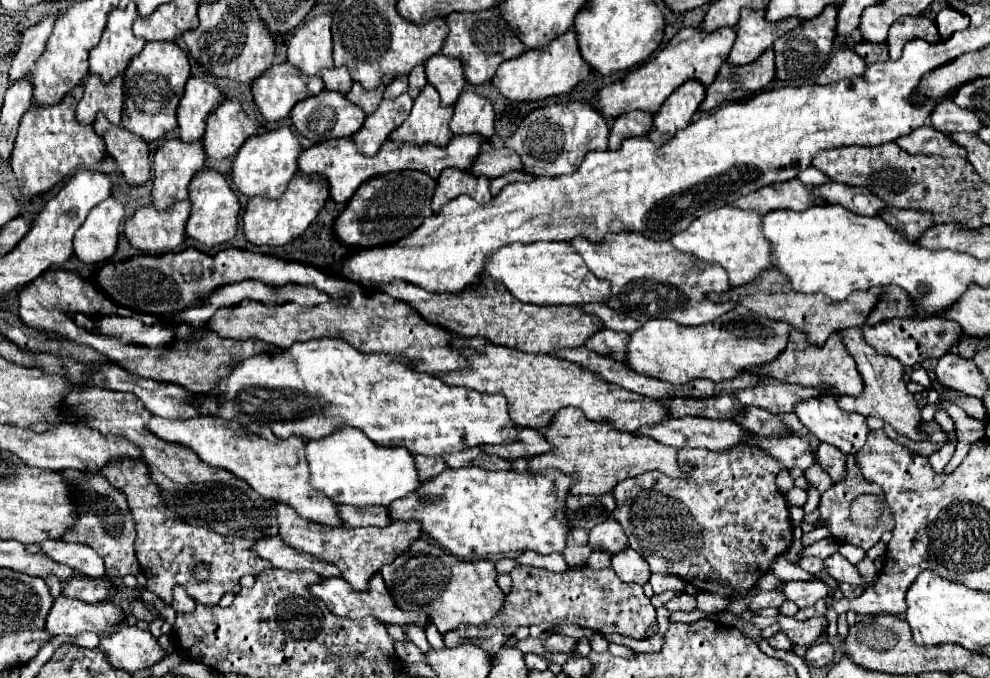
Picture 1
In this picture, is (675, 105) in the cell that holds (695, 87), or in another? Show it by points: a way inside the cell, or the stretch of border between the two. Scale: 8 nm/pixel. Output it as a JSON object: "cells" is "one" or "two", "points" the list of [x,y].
{"cells":"one","points":[[675,100]]}

